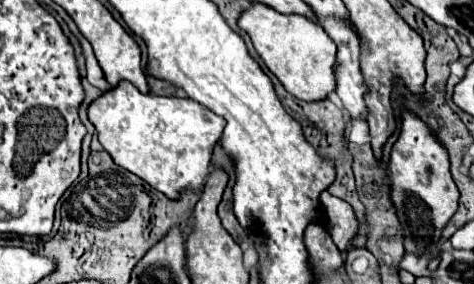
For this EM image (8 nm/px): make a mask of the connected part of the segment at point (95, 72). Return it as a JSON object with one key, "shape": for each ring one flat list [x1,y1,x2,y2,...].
{"shape":[[73,29,73,35,79,39,79,43,81,43,81,47,83,47,83,55,85,55,85,67,87,67,87,81,91,83,91,85,95,85,97,89,101,89,101,91,107,91,107,89,111,89,111,85,105,81,105,77,103,77,103,71,101,71,101,67,99,67,99,63,97,63,97,59,95,59,95,55,93,55,93,49,91,49,91,43,77,31,77,29]]}

